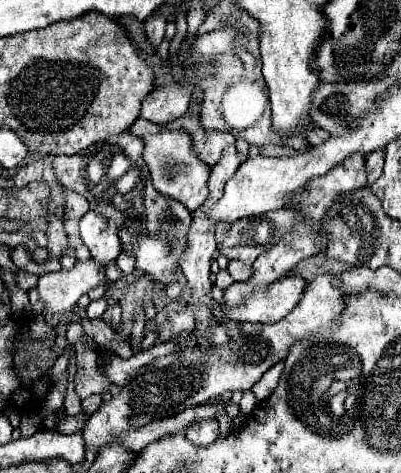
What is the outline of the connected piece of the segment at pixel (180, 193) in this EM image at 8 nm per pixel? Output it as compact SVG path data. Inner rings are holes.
M184 129L178 131L158 131L152 135L142 135L144 141L144 163L150 171L152 185L158 193L164 197L180 201L188 211L196 211L208 197L208 177L210 167L194 153L192 149L192 137L184 133Z

